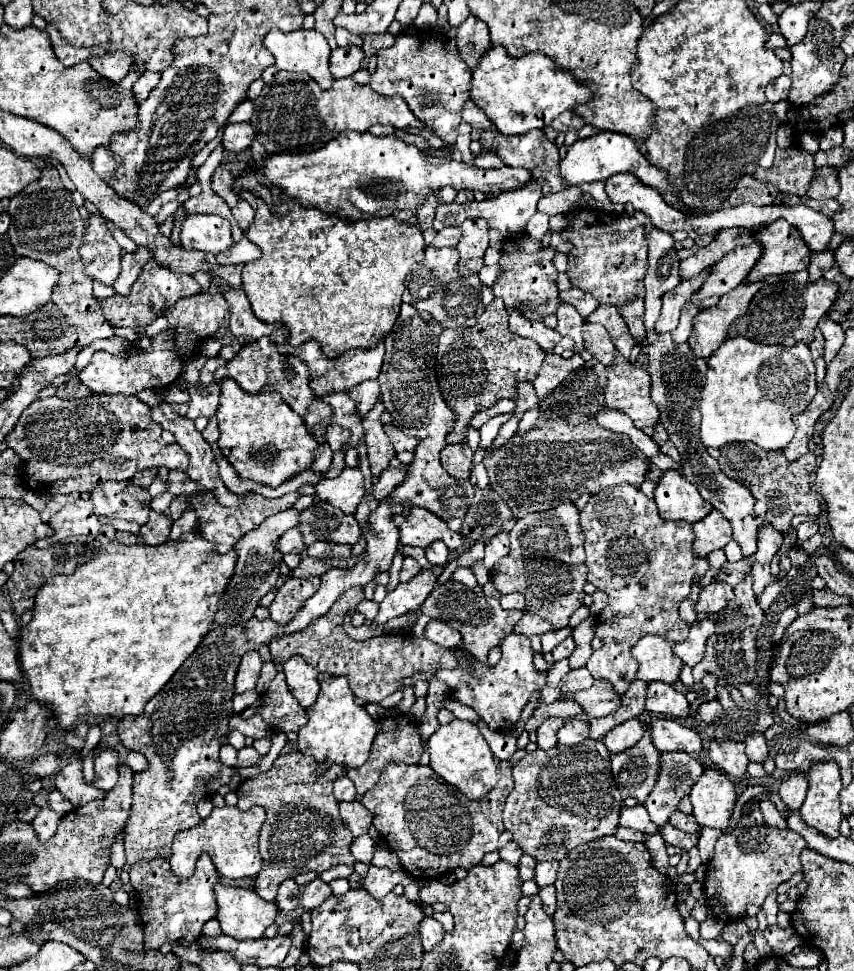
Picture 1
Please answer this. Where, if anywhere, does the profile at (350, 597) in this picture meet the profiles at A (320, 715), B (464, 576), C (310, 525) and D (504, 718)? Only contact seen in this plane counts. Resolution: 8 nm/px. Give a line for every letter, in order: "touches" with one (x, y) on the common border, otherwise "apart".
A: touches (348, 682)
B: apart
C: apart
D: touches (449, 668)

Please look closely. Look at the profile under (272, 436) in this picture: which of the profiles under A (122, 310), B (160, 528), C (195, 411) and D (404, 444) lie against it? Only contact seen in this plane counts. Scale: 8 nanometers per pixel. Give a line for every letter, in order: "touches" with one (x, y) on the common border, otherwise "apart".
A: apart
B: apart
C: touches (218, 399)
D: apart

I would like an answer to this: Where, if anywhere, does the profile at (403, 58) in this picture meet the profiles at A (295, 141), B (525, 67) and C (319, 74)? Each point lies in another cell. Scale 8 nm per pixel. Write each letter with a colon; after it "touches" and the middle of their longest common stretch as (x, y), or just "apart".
A: touches (403, 100)
B: touches (470, 85)
C: apart

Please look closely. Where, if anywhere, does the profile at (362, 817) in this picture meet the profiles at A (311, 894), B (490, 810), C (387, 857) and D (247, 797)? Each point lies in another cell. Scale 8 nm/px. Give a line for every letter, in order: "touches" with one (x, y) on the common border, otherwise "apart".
A: apart
B: touches (369, 810)
C: apart
D: touches (343, 821)

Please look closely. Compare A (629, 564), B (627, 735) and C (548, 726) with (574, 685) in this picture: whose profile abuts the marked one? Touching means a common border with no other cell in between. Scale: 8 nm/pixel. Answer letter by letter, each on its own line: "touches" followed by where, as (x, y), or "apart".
A: touches (590, 672)
B: apart
C: apart

